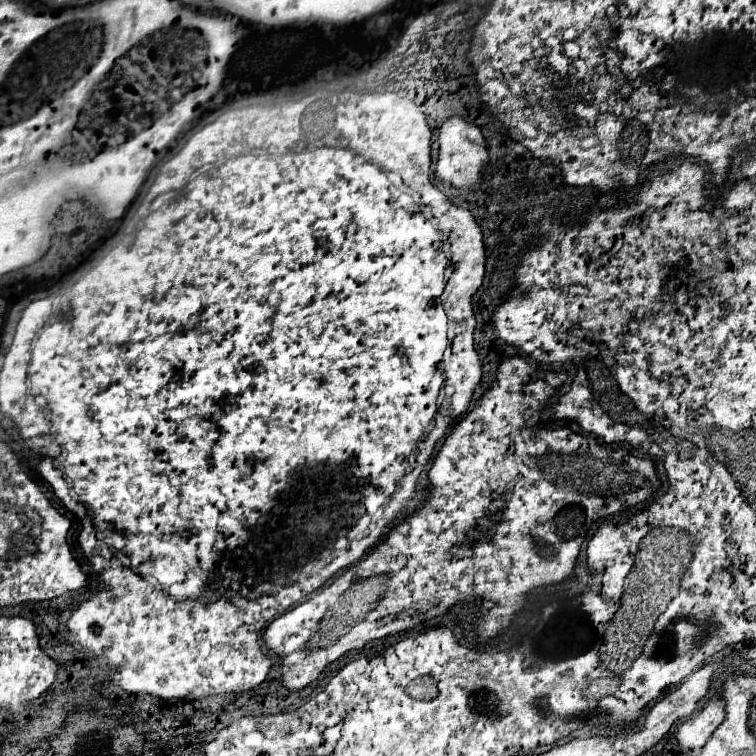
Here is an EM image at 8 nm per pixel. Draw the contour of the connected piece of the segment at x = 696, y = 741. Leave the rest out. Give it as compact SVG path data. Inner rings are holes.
M724 699L708 701L702 711L698 711L692 719L684 721L678 731L676 739L684 749L702 749L714 729L724 721Z

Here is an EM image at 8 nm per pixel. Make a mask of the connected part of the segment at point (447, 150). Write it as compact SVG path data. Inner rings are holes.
M448 117L438 131L438 159L436 159L436 177L452 183L454 187L474 187L480 177L484 163L488 161L486 143L480 133L480 127L464 121L462 117Z

